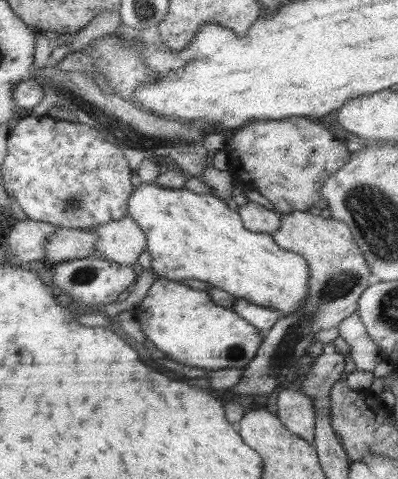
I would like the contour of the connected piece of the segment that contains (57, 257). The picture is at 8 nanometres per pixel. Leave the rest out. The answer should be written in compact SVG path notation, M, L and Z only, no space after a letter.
M57 227L45 244L48 266L97 255L97 234L90 230Z

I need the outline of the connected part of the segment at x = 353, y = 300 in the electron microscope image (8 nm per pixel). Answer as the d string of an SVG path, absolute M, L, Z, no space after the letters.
M308 211L280 214L280 228L273 232L276 244L288 252L298 253L308 264L308 299L299 310L282 315L265 339L256 356L243 368L242 378L234 383L223 397L270 394L280 388L292 375L296 362L305 355L312 338L320 330L338 327L340 322L357 312L362 292L378 282L370 272L365 256L354 242L350 227L341 220L323 218Z

